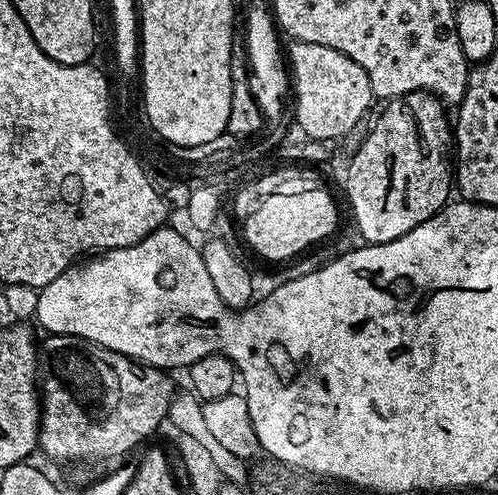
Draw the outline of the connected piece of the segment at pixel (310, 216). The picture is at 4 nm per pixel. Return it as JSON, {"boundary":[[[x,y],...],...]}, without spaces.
{"boundary":[[[323,187],[310,191],[299,189],[296,193],[270,195],[266,203],[254,211],[254,215],[243,218],[244,237],[248,245],[260,257],[268,261],[284,261],[296,257],[303,249],[324,241],[336,229],[336,205]]]}

